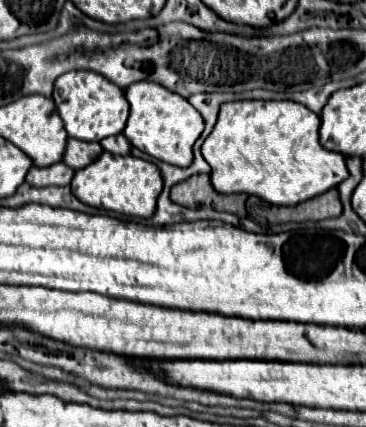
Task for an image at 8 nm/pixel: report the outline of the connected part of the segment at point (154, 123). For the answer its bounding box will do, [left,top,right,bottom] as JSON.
[123,81,203,167]

